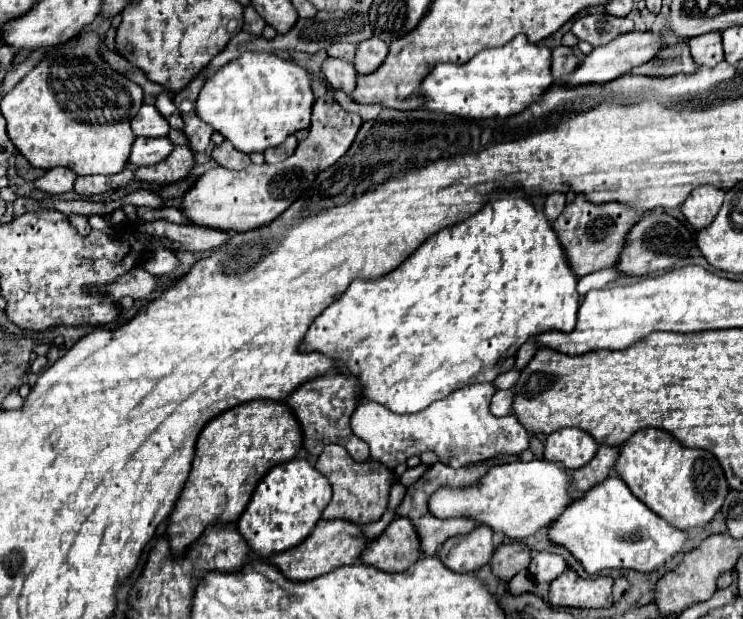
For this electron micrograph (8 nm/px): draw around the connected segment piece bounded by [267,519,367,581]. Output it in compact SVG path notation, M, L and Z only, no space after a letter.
M319 521L313 529L313 533L297 547L277 553L273 557L269 557L267 561L271 561L287 579L293 581L309 581L315 577L321 577L337 567L343 565L353 565L359 561L361 551L365 549L367 539L361 533L361 527L349 521Z

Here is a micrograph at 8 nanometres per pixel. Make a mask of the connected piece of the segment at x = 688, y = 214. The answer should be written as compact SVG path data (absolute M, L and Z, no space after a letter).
M701 185L697 187L687 201L681 205L681 211L685 219L691 223L693 229L705 229L713 223L715 215L719 213L719 207L723 203L725 191L711 187L711 185Z

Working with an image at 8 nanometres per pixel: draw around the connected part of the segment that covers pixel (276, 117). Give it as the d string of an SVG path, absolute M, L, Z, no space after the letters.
M243 53L205 81L195 105L197 115L239 151L265 151L309 127L313 107L311 77L297 63L273 53Z

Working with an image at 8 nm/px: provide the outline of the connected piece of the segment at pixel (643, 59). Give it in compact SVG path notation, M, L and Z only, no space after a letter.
M631 31L631 33L625 33L625 35L619 35L613 41L609 41L607 45L595 47L593 53L587 55L583 59L583 63L577 67L577 71L573 71L569 75L569 83L567 85L575 87L575 85L587 85L587 83L607 83L607 81L613 81L615 77L621 77L623 73L631 71L633 67L639 67L639 65L651 61L659 53L659 49L663 49L663 47L665 47L665 41L663 41L661 33Z

